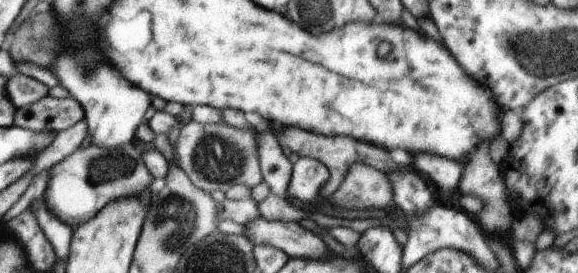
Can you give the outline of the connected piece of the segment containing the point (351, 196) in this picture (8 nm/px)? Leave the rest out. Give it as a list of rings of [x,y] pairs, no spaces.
[[[351,164],[331,196],[336,208],[343,206],[345,209],[379,210],[391,206],[391,184],[375,168]]]

